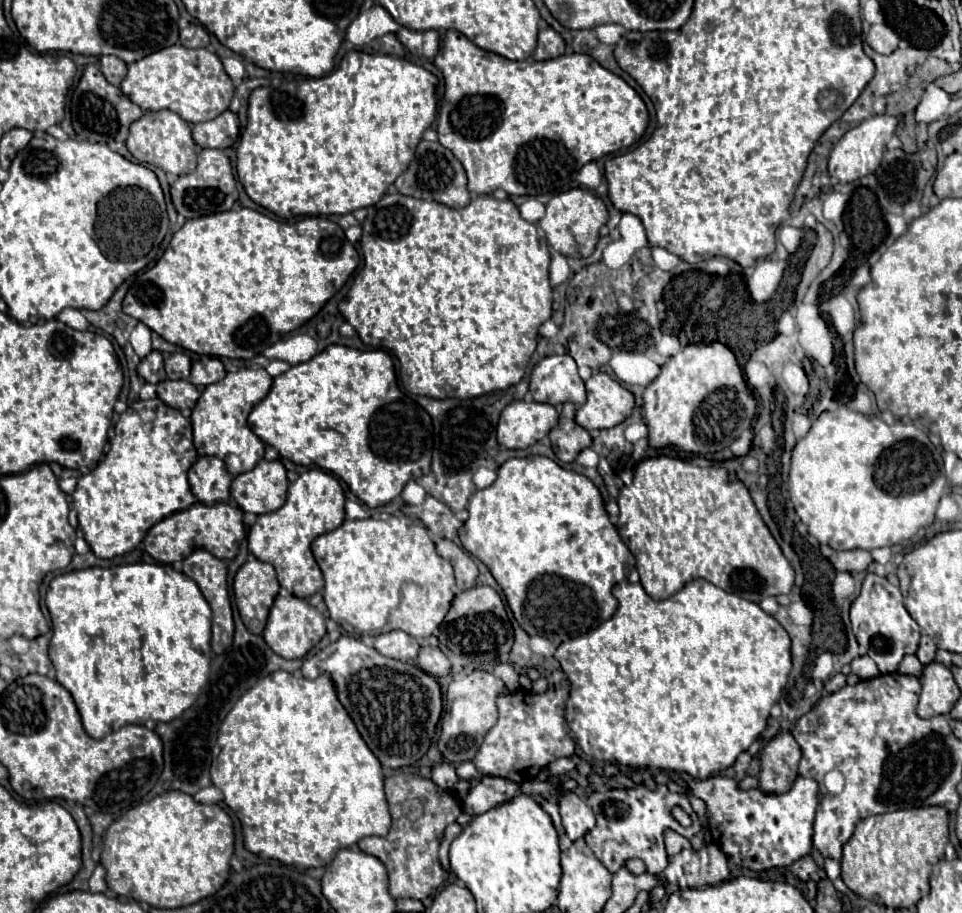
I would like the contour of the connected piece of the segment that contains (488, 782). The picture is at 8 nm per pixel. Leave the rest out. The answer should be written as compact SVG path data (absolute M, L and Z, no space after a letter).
M482 776L476 786L472 786L470 794L464 800L464 810L472 816L484 814L490 808L504 804L512 800L518 794L518 784L506 778L494 778L494 776Z

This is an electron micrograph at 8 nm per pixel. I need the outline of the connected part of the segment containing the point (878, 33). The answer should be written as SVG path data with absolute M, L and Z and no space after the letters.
M874 24L868 32L866 42L870 44L870 48L878 54L892 54L898 48L898 34L888 28L886 24Z

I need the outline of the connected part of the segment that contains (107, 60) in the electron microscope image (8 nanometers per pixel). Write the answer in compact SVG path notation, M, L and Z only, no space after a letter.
M100 56L100 70L114 86L118 86L126 76L126 64L116 56Z

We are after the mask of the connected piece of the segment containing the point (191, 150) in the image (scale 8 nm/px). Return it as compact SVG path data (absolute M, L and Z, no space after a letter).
M172 110L144 112L144 116L130 126L126 146L128 146L130 154L140 164L152 164L152 166L162 168L164 172L170 172L170 174L188 174L188 172L192 172L196 168L198 146L192 140L190 126L188 126L186 120L182 120Z

